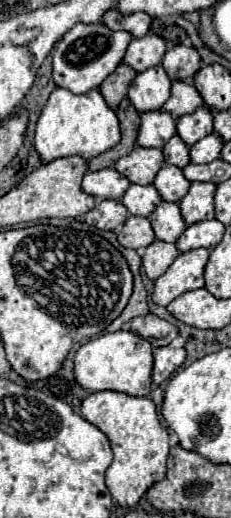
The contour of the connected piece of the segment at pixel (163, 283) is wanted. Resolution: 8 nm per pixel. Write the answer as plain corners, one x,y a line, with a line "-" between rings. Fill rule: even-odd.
195,248
179,254
177,260
167,268
167,272
155,280
153,302
159,306
167,306
183,292
203,288
205,286
203,270
207,258
209,258
207,248

